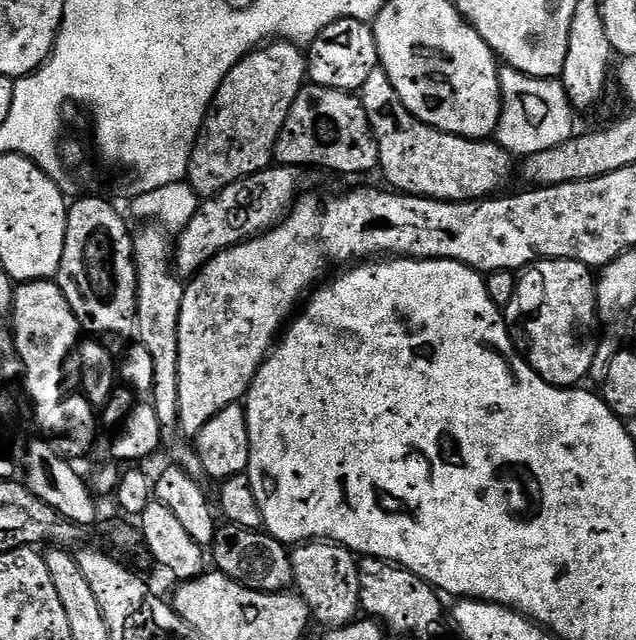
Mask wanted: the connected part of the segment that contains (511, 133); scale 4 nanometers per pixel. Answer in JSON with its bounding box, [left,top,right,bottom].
[496,66,575,158]

